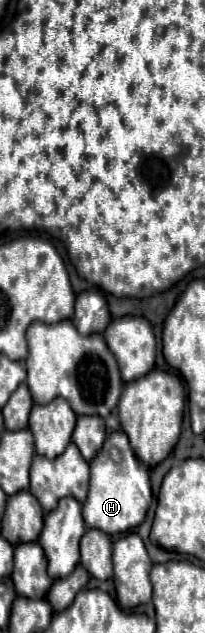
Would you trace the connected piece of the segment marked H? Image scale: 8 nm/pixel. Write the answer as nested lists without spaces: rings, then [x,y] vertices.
[[[109,432],[103,448],[89,462],[89,466],[89,494],[83,504],[83,520],[87,528],[97,528],[105,534],[121,534],[139,526],[151,504],[151,482],[149,470],[141,464],[141,460],[137,460],[133,448],[129,448],[129,438],[125,432]]]

